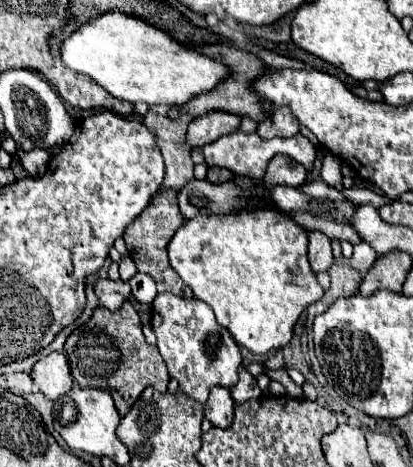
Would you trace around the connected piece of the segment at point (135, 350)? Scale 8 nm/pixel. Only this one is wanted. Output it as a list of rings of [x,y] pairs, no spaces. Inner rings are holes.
[[[125,301],[119,311],[109,311],[103,305],[99,305],[93,311],[91,319],[67,337],[65,355],[75,385],[81,389],[91,387],[109,391],[121,417],[133,407],[133,403],[147,387],[155,387],[159,393],[165,393],[169,385],[165,361],[159,355],[159,351],[147,343],[141,331],[139,315],[129,301]]]

